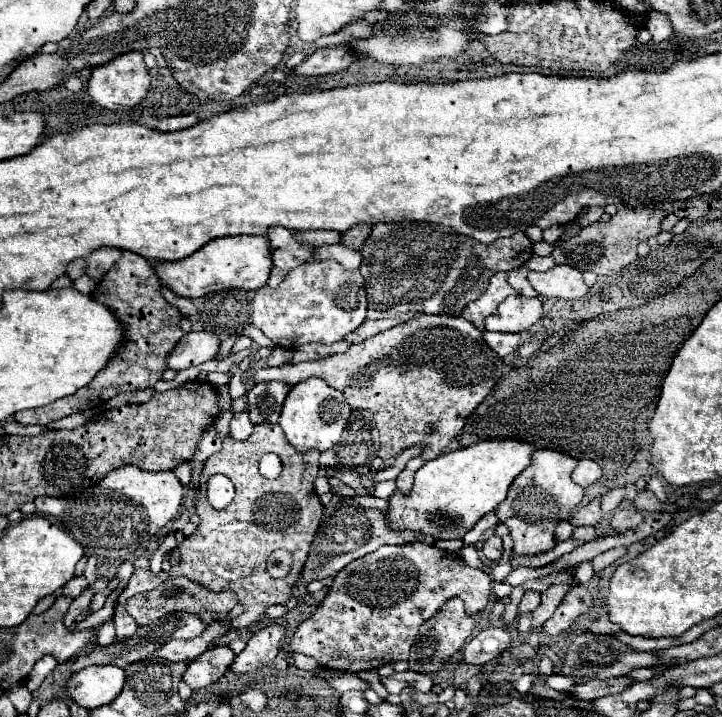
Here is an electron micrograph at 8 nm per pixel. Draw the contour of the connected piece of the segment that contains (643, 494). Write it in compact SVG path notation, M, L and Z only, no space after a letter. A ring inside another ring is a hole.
M648 488L638 492L638 496L632 500L632 506L634 506L638 512L660 512L660 510L670 512L670 510L672 510L672 506L670 506L668 502L660 502Z

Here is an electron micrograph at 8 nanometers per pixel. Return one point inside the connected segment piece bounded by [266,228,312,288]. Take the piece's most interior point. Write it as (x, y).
(286, 253)

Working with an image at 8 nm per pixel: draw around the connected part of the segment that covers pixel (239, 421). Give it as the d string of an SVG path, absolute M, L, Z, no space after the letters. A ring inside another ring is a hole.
M240 412L230 422L230 436L236 440L246 440L252 434L254 424L248 418L248 412Z

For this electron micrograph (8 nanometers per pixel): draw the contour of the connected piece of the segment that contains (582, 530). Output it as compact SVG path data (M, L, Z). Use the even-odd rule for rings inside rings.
M580 526L580 528L574 530L574 538L582 540L582 542L590 542L590 540L594 540L598 534L600 534L600 532L598 532L596 526Z

